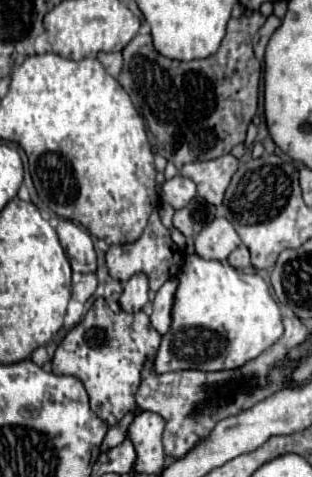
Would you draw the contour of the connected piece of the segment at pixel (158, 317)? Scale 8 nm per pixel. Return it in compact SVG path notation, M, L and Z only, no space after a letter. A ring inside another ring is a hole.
M171 279L159 289L159 293L153 299L153 313L151 313L151 325L157 329L159 335L165 335L171 327L171 315L173 315L173 303L175 303L175 291L179 281Z

